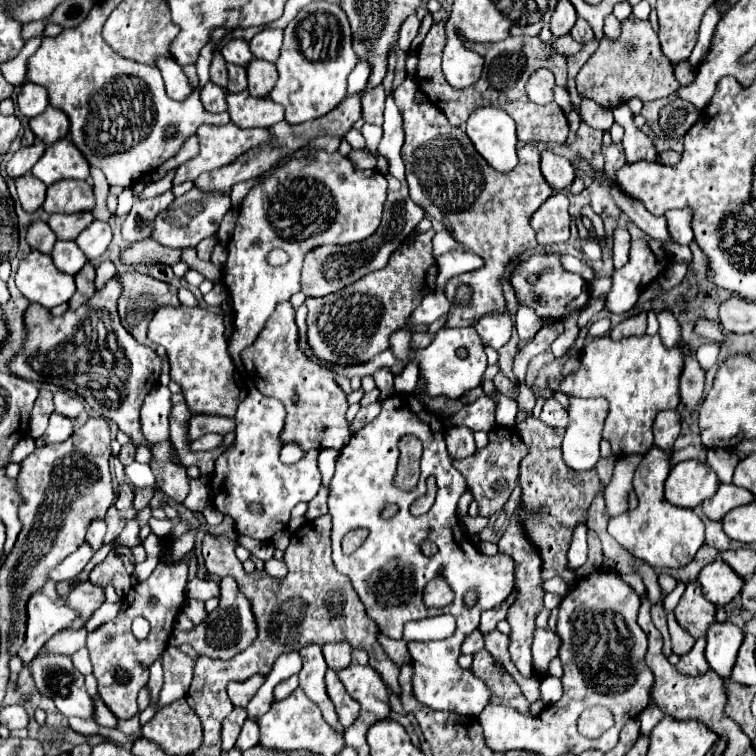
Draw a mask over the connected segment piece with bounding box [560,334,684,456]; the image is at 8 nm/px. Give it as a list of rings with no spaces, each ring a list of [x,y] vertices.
[[[608,336],[594,338],[588,342],[582,350],[580,366],[560,384],[560,392],[574,398],[606,398],[610,404],[606,426],[604,426],[604,440],[612,444],[612,450],[616,456],[622,454],[646,454],[652,448],[652,424],[660,410],[676,410],[680,396],[678,396],[678,378],[680,370],[684,366],[684,356],[680,348],[666,350],[660,336],[630,336],[624,340],[610,340]]]

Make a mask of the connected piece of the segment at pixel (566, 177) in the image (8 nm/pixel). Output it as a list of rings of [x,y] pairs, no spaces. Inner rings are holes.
[[[548,150],[542,152],[542,162],[540,162],[540,168],[542,168],[542,174],[546,178],[546,182],[556,190],[566,190],[572,180],[576,178],[576,168],[570,164],[570,160],[558,156],[558,154],[552,154]]]

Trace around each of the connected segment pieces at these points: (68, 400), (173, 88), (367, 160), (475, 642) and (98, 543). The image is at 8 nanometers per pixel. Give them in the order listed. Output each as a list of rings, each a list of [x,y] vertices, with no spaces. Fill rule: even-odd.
[[[56,390],[54,392],[54,410],[62,416],[68,416],[68,418],[76,418],[82,410],[84,410],[84,402],[70,394],[70,392],[64,392],[64,390]]]
[[[172,56],[156,58],[156,66],[162,72],[162,78],[166,82],[166,92],[172,100],[178,100],[178,102],[186,100],[194,92],[194,88],[190,86],[190,80],[184,74],[182,66],[176,64],[176,60],[172,60]]]
[[[356,150],[356,152],[350,152],[348,158],[352,160],[354,168],[356,170],[366,170],[366,168],[376,168],[376,156],[372,156],[368,150]]]
[[[476,629],[468,636],[468,638],[466,638],[466,640],[464,640],[461,646],[461,653],[472,655],[474,650],[481,650],[483,648],[484,636],[478,629]]]
[[[94,520],[88,526],[88,534],[86,540],[92,544],[94,550],[100,550],[104,544],[104,534],[106,534],[106,520]]]

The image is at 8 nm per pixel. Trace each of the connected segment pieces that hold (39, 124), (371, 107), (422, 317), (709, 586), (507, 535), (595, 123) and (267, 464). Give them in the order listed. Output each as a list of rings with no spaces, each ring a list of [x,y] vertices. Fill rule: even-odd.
[[[48,106],[40,116],[30,120],[30,130],[46,146],[54,144],[60,138],[66,138],[68,136],[68,128],[70,128],[68,116],[62,110],[52,108],[52,106]]]
[[[382,84],[376,86],[376,88],[366,86],[358,94],[360,94],[360,100],[362,100],[362,118],[368,124],[380,126],[382,124],[382,112],[384,112],[384,100],[386,100],[384,86]]]
[[[436,292],[436,294],[430,294],[422,300],[422,304],[414,310],[410,324],[414,324],[414,326],[416,324],[430,324],[448,312],[450,312],[448,298],[444,296],[444,292]]]
[[[720,558],[700,570],[698,582],[706,600],[710,600],[716,606],[728,604],[736,594],[740,594],[744,586],[744,580]]]
[[[512,516],[508,528],[504,530],[502,538],[498,540],[498,548],[506,548],[506,554],[512,556],[514,564],[516,564],[516,590],[520,592],[518,594],[518,600],[508,608],[508,624],[512,626],[512,632],[510,632],[510,646],[508,646],[508,652],[512,656],[512,662],[516,664],[516,668],[520,670],[522,676],[530,676],[532,674],[532,654],[530,654],[530,644],[532,644],[532,632],[536,628],[534,624],[534,618],[536,614],[542,610],[542,596],[544,596],[544,590],[540,588],[542,586],[542,578],[540,578],[540,570],[542,570],[542,560],[536,552],[536,548],[528,542],[528,538],[524,536],[520,524],[518,524],[518,518]]]
[[[584,100],[580,104],[580,116],[582,116],[582,122],[586,122],[596,130],[610,130],[610,128],[604,128],[604,108],[596,106],[594,100]]]
[[[256,388],[240,402],[236,420],[236,440],[218,458],[210,488],[214,494],[214,508],[234,520],[238,534],[270,542],[272,536],[288,526],[290,512],[298,502],[310,502],[320,488],[320,470],[316,466],[316,450],[308,450],[298,464],[282,464],[278,460],[280,433],[285,423],[284,404],[276,398],[260,394]],[[258,502],[262,514],[252,514],[248,504]]]

